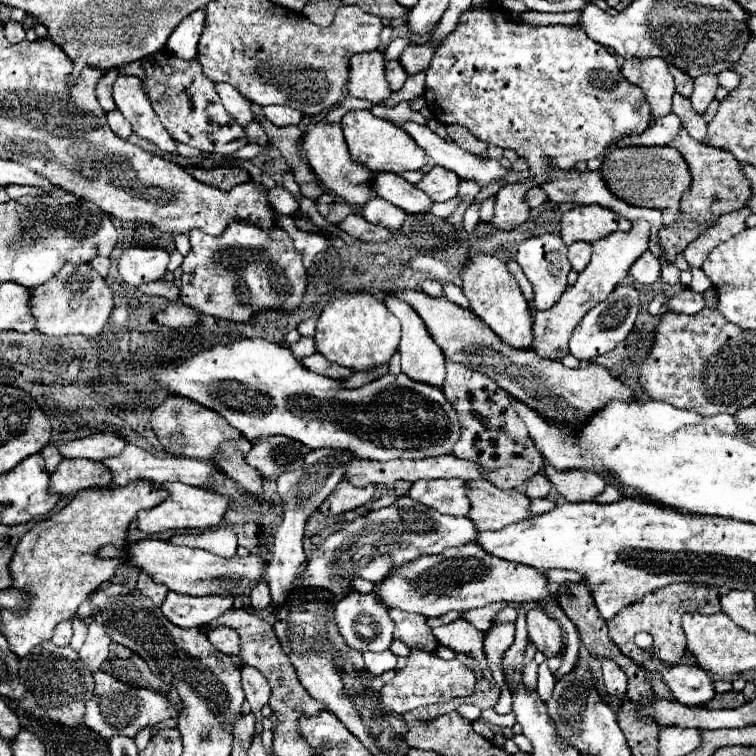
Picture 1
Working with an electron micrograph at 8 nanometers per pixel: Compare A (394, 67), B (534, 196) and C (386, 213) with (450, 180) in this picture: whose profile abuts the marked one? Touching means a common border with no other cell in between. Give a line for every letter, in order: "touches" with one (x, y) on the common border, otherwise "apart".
A: apart
B: apart
C: apart

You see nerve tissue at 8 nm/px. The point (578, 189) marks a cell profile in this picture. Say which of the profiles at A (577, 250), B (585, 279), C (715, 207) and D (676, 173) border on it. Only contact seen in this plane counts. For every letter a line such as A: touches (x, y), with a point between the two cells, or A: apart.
A: apart
B: touches (650, 229)
C: touches (658, 242)
D: touches (626, 202)

